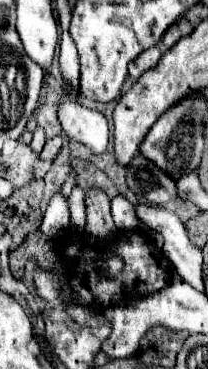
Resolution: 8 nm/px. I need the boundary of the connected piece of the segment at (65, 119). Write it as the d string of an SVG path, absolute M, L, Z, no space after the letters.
M65 91L59 107L59 121L69 139L83 143L95 155L105 153L109 145L109 123L99 111L83 107L77 97L69 97Z

